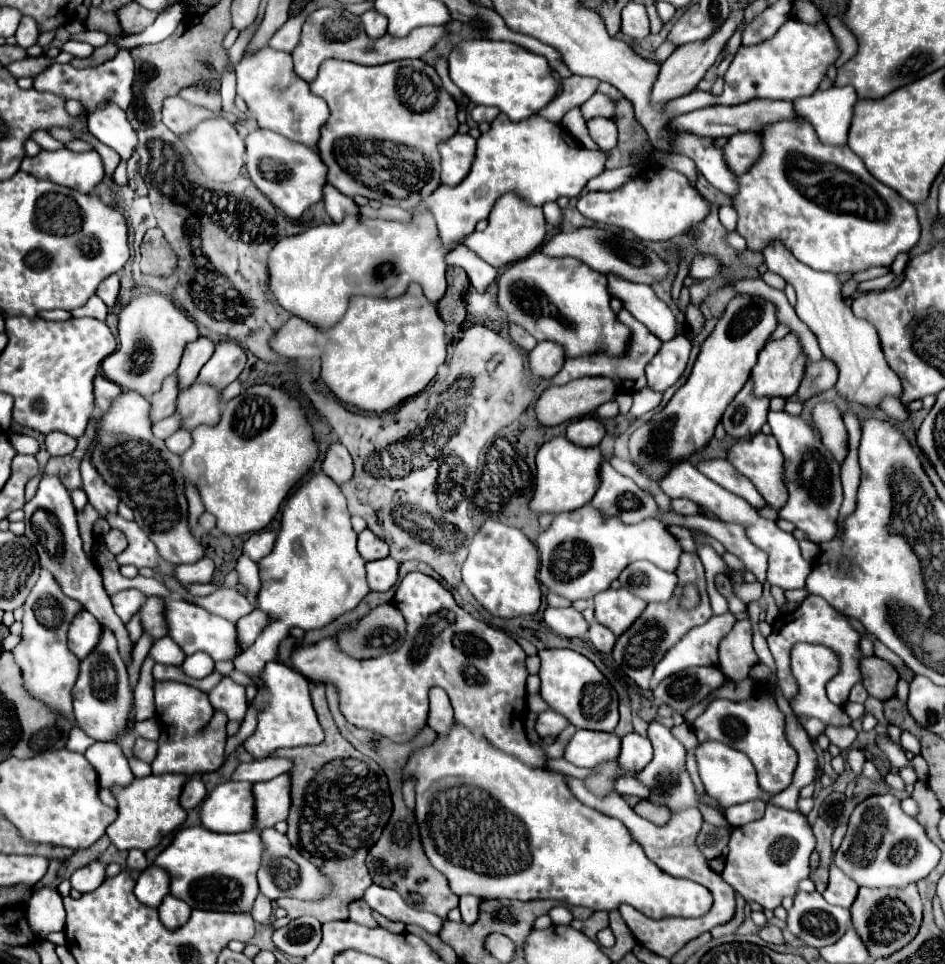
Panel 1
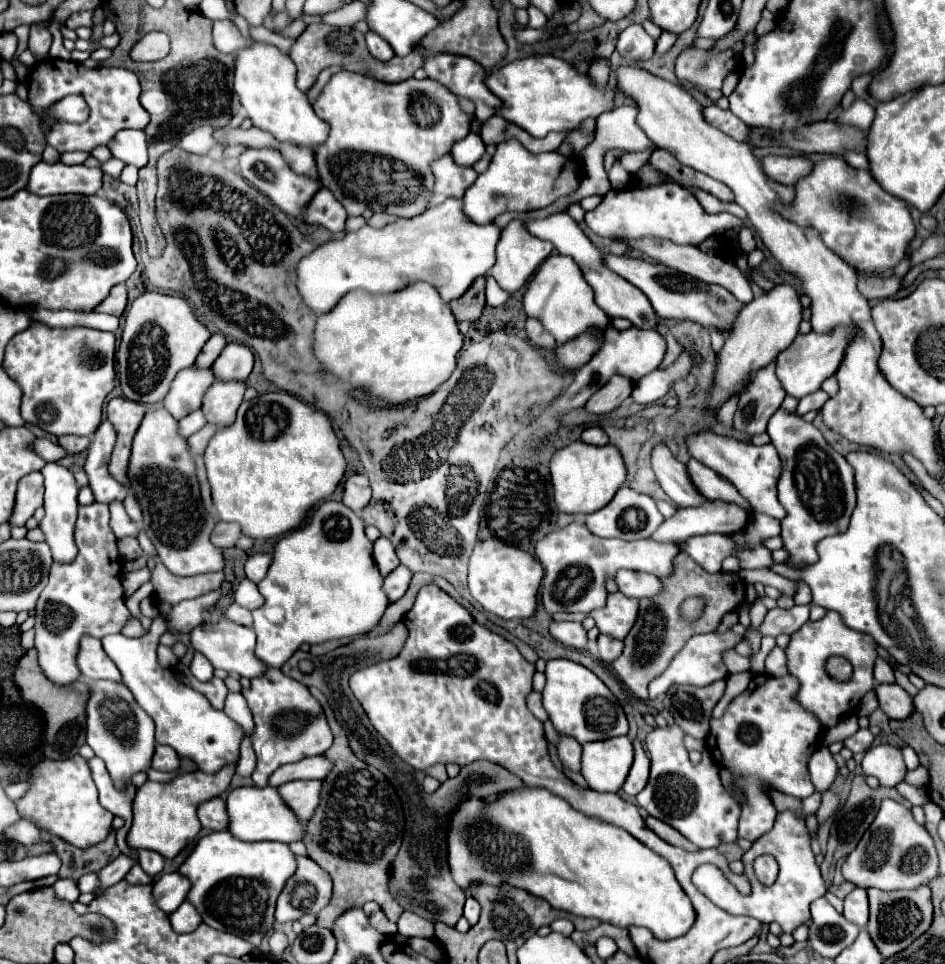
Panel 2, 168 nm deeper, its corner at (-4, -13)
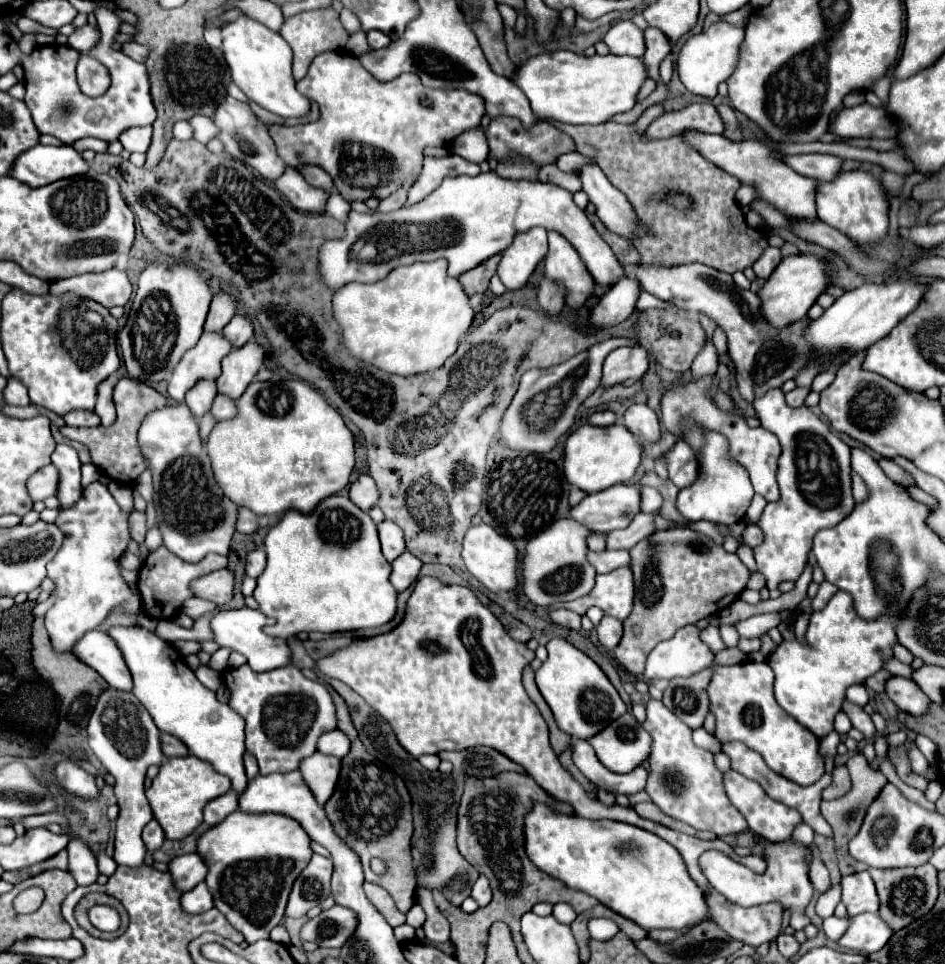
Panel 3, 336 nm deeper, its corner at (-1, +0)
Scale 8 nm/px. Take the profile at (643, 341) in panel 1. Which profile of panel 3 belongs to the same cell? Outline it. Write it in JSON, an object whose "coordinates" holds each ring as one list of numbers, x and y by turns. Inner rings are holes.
{"coordinates":[[613,336,573,356,569,362,563,362,549,370,539,370,537,380,535,380,535,370,525,372,513,402,503,416,503,424,501,424,503,442,513,450,525,450,537,454,549,452,557,444,557,440,571,428,577,408,583,404,583,400,589,394,593,394,593,390,599,386,605,358,621,346,633,348,637,344,641,342,635,336]]}

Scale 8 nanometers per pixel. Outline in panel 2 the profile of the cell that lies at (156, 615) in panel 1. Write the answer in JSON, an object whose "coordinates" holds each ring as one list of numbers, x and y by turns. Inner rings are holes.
{"coordinates":[[216,589,208,595,200,595,200,599,188,599,188,601,174,605,170,615,166,615,168,625,172,625,176,631,190,633,194,627,204,623,206,611,210,611,218,603,220,595,222,595,220,589]]}

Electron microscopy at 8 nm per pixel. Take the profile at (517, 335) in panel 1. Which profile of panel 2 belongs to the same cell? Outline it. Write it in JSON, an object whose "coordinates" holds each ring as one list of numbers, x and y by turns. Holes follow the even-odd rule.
{"coordinates":[[528,319,526,321,526,333,528,333,528,339,536,345,536,347,542,347,542,349,552,349,556,347,556,341,552,339,552,335,548,335,548,331,544,331,542,323,538,319]]}

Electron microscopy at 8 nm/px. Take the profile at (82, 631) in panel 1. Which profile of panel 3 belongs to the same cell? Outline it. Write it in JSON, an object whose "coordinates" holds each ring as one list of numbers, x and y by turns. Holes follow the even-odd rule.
{"coordinates":[[91,630,87,632,71,650,77,660,85,662,89,668,97,670,105,678,105,682,117,690,131,690,131,674,117,650,117,644,103,632]]}

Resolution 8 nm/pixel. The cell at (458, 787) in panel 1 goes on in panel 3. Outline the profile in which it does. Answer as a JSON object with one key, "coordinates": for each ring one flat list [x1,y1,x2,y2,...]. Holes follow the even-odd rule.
{"coordinates":[[533,802,531,810,523,818,523,834,525,834,525,852,535,868,545,872,547,876,563,882,571,890,585,892,597,898,607,908,617,914,637,922,643,930,657,928,673,928,681,930,689,924,701,922,705,916,705,900,701,888,689,878,685,870,685,862,679,852,663,842,659,836,641,830,631,824,615,822,615,820,587,820,581,816,567,816,557,812,545,802]]}

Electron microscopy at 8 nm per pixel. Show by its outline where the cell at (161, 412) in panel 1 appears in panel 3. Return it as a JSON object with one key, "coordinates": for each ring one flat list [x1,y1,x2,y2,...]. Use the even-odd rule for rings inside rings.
{"coordinates":[[205,332,197,346,187,350,169,378,169,398,183,402,185,394,201,380,217,380,221,374,221,360,231,346,223,334]]}

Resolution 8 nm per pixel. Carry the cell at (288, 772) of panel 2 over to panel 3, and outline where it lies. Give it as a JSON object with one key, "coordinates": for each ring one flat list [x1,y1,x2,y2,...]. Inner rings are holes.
{"coordinates":[[341,730,327,732,327,734,323,734,323,736,319,738,319,742,317,742,317,752,343,758,343,756,349,752,349,738,345,738,345,734,341,734]]}

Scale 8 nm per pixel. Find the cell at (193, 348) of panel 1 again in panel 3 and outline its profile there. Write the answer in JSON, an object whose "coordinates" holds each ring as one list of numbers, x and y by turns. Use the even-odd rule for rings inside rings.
{"coordinates":[[217,294,211,302,211,308,209,308,205,332,221,332,233,316,235,316,233,298,229,298,229,294]]}

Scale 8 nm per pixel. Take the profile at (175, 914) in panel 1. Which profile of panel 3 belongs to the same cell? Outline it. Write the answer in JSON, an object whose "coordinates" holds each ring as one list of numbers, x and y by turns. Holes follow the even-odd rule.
{"coordinates":[[199,882,193,890,189,890,181,896,181,908,187,914,201,914,201,912,207,912,213,908,213,896,209,894,205,882]]}

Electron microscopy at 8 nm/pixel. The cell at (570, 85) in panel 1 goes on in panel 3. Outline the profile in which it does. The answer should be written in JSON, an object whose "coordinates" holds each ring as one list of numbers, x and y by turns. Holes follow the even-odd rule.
{"coordinates":[[511,116,493,118,489,128,487,128,487,140,489,140,489,148,491,148,491,152,495,154,497,160,503,160,503,156,507,152,517,152,521,156,535,160,535,164,541,164,541,166,551,164,561,154,575,150,575,142,565,132,561,132,559,128,549,126,549,122,537,122,531,128,525,128,519,118,511,118]]}

